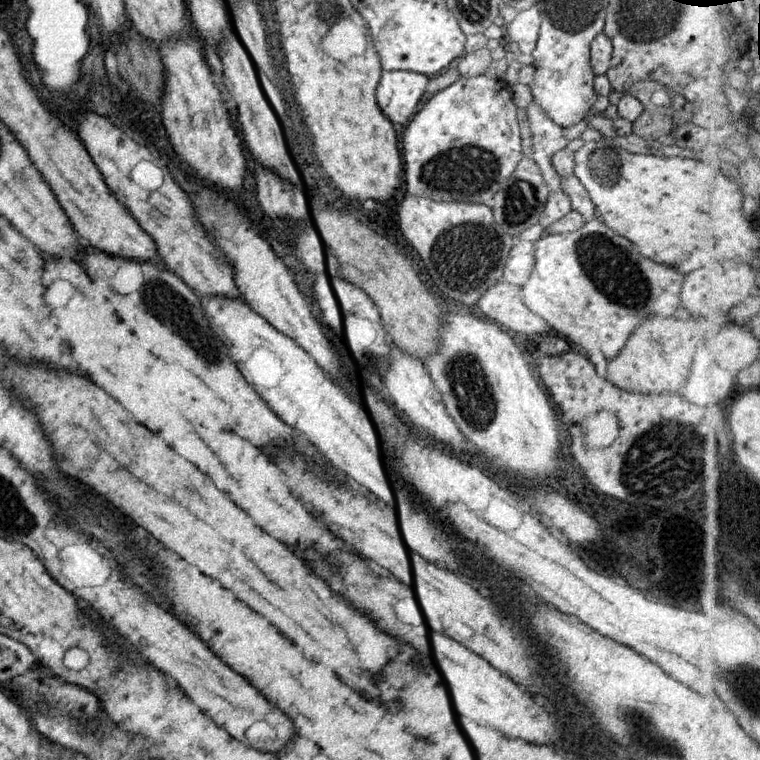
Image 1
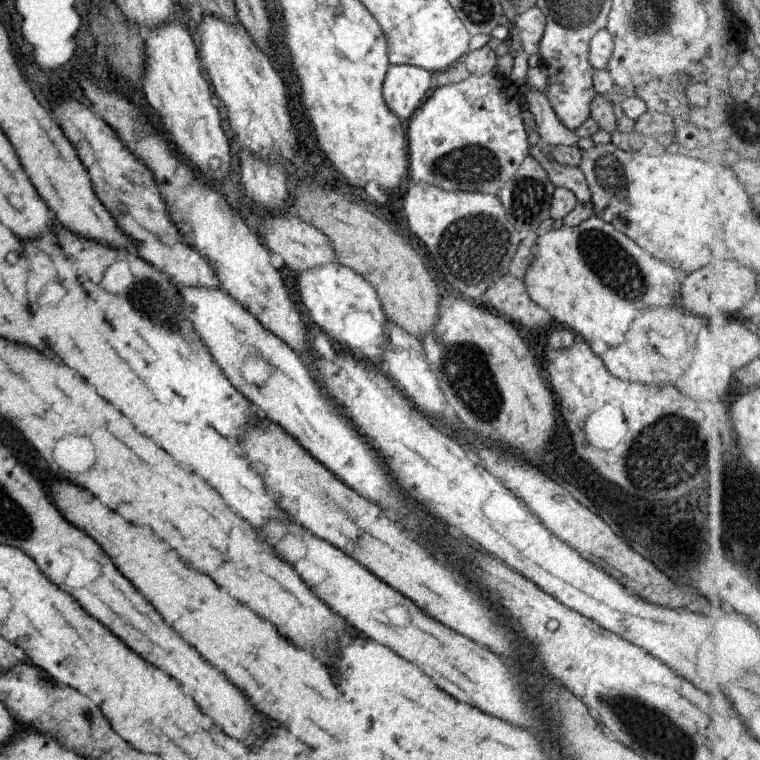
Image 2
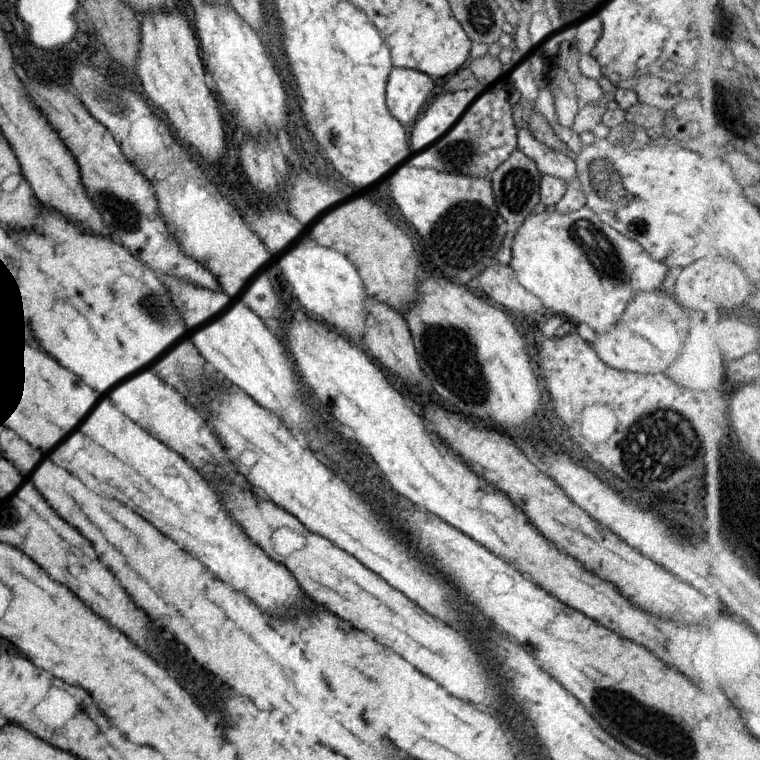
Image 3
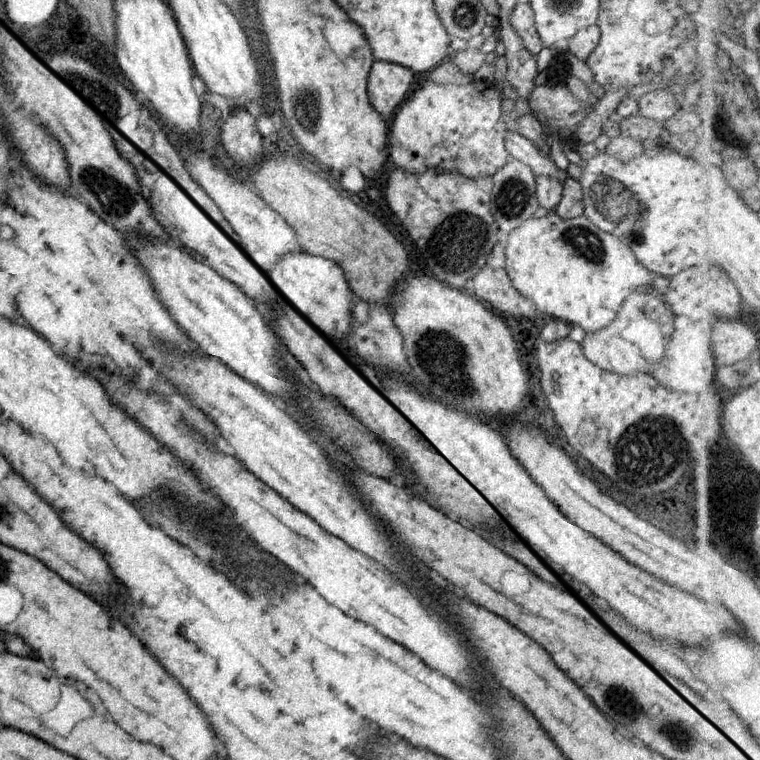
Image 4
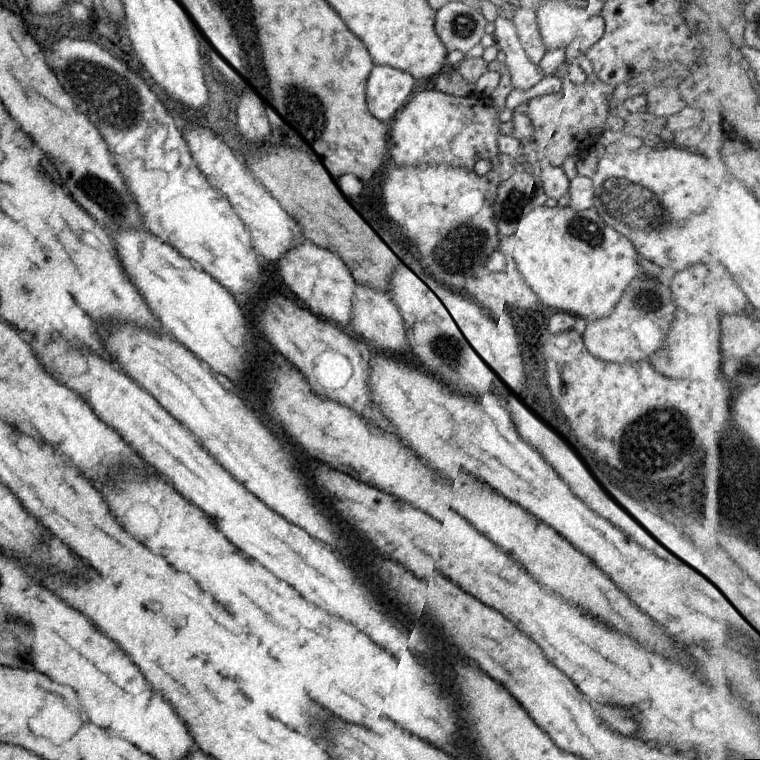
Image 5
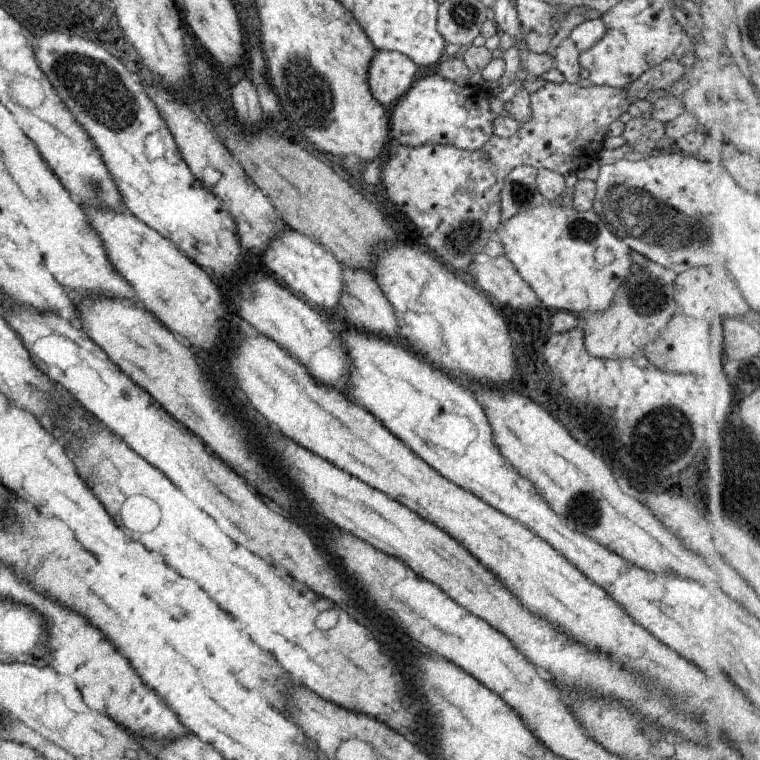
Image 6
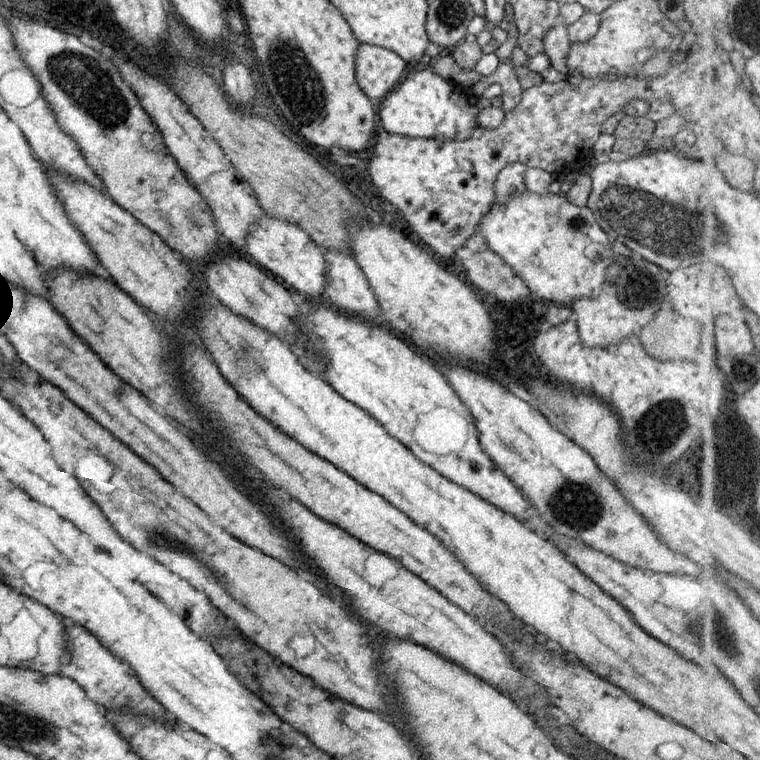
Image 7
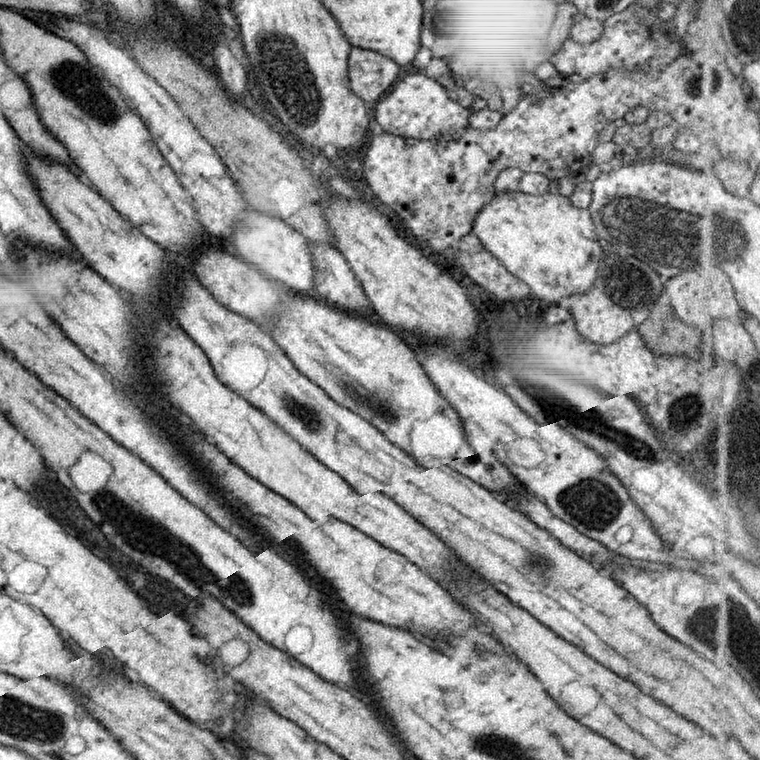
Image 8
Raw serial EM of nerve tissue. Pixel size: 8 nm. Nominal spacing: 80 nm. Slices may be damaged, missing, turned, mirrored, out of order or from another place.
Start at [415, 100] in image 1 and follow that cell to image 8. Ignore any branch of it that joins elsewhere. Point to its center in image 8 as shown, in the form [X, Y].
[371, 75]

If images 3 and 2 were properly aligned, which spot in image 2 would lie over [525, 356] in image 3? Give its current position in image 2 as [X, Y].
[530, 362]

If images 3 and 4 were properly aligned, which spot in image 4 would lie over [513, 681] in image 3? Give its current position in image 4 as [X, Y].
[528, 678]

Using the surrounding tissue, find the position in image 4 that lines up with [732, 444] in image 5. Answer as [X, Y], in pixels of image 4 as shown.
[723, 451]

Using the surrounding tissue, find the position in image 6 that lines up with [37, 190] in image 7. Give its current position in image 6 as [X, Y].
[44, 192]

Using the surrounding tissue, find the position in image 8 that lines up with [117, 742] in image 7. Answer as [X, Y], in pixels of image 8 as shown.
[118, 737]

